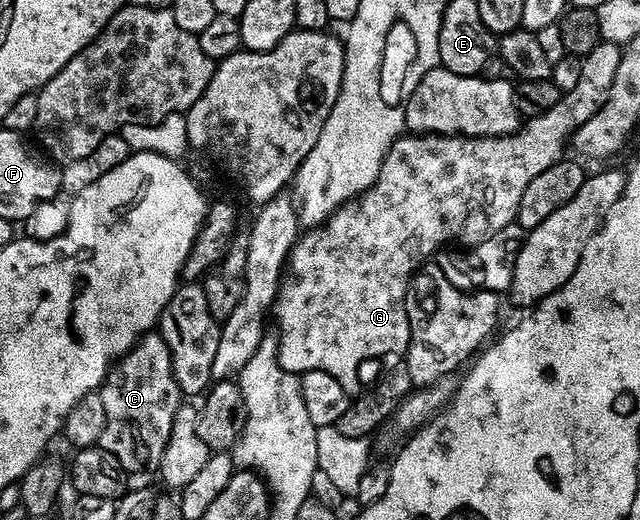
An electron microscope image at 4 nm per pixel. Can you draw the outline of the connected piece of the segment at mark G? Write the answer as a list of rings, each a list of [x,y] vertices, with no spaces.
[[[608,40],[600,42],[589,50],[587,56],[582,57],[581,76],[577,81],[577,86],[573,90],[560,95],[557,106],[552,106],[550,110],[545,110],[545,114],[530,117],[526,121],[525,127],[518,132],[510,132],[508,136],[436,136],[434,134],[403,134],[398,140],[391,144],[391,150],[383,160],[383,165],[379,171],[379,176],[375,180],[375,185],[367,189],[362,196],[356,196],[348,204],[343,204],[334,214],[321,225],[312,227],[304,231],[295,242],[291,255],[285,265],[285,279],[280,283],[279,295],[275,298],[273,305],[273,320],[279,323],[277,335],[279,337],[279,361],[285,370],[296,374],[308,374],[311,371],[324,371],[331,374],[333,378],[341,384],[345,394],[350,398],[359,395],[361,383],[359,384],[359,371],[363,368],[366,360],[375,360],[378,356],[395,356],[406,353],[407,345],[413,340],[413,320],[407,317],[407,283],[411,280],[411,275],[438,250],[442,244],[447,244],[463,228],[463,223],[471,216],[471,211],[478,206],[482,200],[495,200],[495,224],[502,226],[504,224],[516,223],[519,214],[519,203],[521,194],[525,194],[525,186],[537,178],[544,170],[549,170],[558,160],[564,159],[565,152],[563,147],[568,147],[569,141],[574,137],[575,131],[601,106],[607,101],[609,88],[613,86],[613,78],[617,75],[618,63],[621,62],[623,48],[618,44]]]

